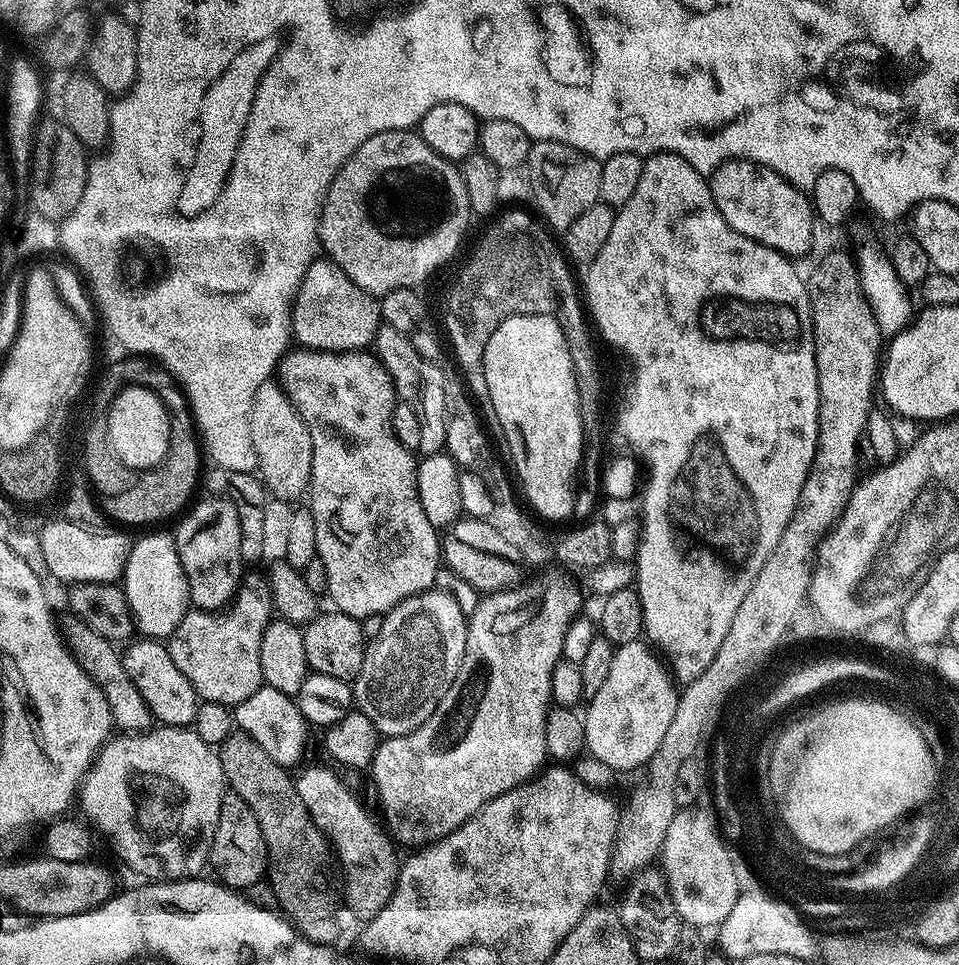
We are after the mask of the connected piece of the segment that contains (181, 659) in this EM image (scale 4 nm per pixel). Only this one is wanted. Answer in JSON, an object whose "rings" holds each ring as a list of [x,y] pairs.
{"rings":[[[256,572],[249,576],[247,573],[226,606],[219,610],[190,610],[185,614],[182,622],[178,622],[171,636],[167,637],[168,653],[170,658],[174,658],[174,666],[186,674],[201,701],[235,706],[246,702],[254,690],[265,687],[262,678],[262,634],[266,634],[266,626],[273,618],[272,591],[268,588],[267,579],[261,573],[260,576]]]}

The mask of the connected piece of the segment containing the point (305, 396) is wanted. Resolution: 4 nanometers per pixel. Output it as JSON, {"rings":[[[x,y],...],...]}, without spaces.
{"rings":[[[292,350],[278,365],[278,383],[300,416],[318,418],[320,410],[324,408],[322,400],[352,400],[352,416],[362,416],[362,458],[366,460],[366,480],[362,482],[362,490],[356,490],[352,496],[342,496],[340,488],[328,486],[332,488],[332,494],[310,494],[316,531],[316,555],[322,558],[322,566],[326,566],[326,596],[336,603],[333,604],[335,611],[357,618],[383,616],[403,600],[429,591],[436,583],[436,571],[442,566],[442,540],[430,518],[422,514],[422,502],[418,502],[417,457],[412,457],[415,455],[403,448],[392,432],[392,411],[398,397],[388,372],[368,350]]]}

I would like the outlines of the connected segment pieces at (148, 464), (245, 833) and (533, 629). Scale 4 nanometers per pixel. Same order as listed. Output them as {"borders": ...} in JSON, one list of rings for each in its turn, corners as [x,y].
{"borders":[[[[124,386],[113,398],[107,412],[112,416],[112,441],[123,460],[137,470],[157,468],[162,458],[166,458],[170,446],[171,419],[156,393],[143,386]]],[[[225,791],[222,798],[222,810],[218,814],[218,830],[214,830],[214,842],[210,846],[208,863],[215,879],[226,888],[248,890],[259,880],[265,879],[268,870],[268,847],[262,838],[262,826],[254,818],[254,810],[238,798],[234,791]]],[[[548,588],[544,592],[544,596],[523,596],[520,590],[505,590],[493,592],[478,600],[477,608],[471,616],[467,617],[466,650],[462,662],[458,666],[458,674],[454,678],[450,690],[446,690],[442,702],[438,702],[434,714],[430,714],[430,718],[426,718],[426,722],[422,722],[422,726],[418,726],[418,730],[410,730],[410,734],[381,739],[380,743],[376,745],[376,752],[372,755],[370,765],[372,784],[376,787],[376,796],[380,799],[381,810],[384,811],[384,816],[382,815],[383,823],[397,845],[416,844],[412,846],[427,846],[435,844],[443,836],[448,836],[454,830],[458,830],[458,826],[465,824],[482,806],[486,806],[494,798],[506,794],[511,788],[516,788],[520,784],[531,780],[545,767],[546,757],[548,756],[545,716],[548,713],[552,699],[552,670],[564,655],[562,638],[566,634],[570,622],[575,620],[581,611],[581,608],[579,608],[580,596],[572,588]]]]}

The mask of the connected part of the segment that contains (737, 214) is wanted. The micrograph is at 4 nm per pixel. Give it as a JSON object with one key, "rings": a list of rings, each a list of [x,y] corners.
{"rings":[[[727,160],[710,177],[712,197],[722,210],[722,218],[738,234],[778,250],[783,256],[797,258],[812,248],[818,217],[807,191],[798,189],[785,176],[754,160]]]}

